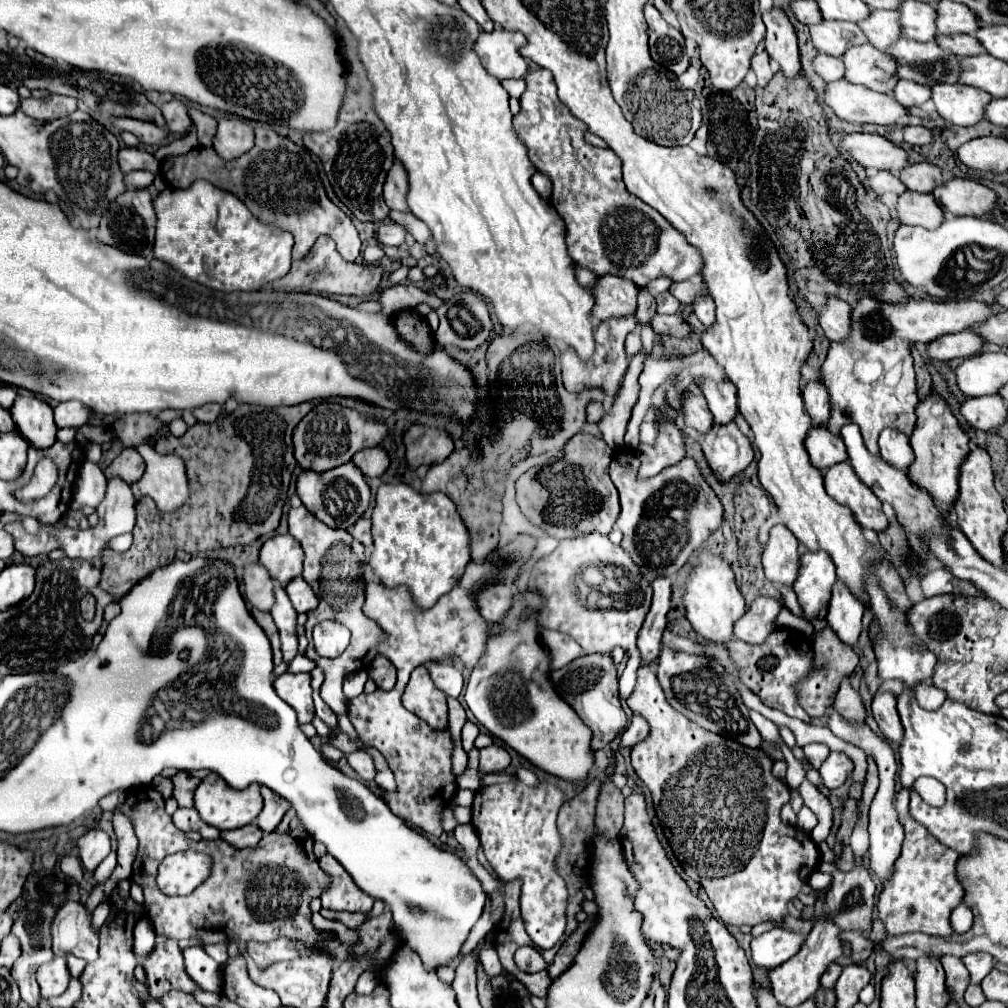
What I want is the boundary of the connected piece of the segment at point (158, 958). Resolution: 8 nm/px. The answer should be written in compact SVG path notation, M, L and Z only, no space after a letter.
M166 940L162 944L156 946L156 950L152 952L152 956L144 962L144 970L146 970L146 984L150 986L150 994L152 998L160 998L170 990L182 990L182 992L194 992L198 986L194 984L194 980L190 980L190 976L184 970L184 958L182 952L178 948L178 944L174 940Z

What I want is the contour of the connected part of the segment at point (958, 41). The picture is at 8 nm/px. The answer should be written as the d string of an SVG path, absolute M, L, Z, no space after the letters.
M936 34L936 42L938 42L944 50L950 50L952 54L958 54L960 58L986 54L986 48L978 42L978 38L968 36L968 34L950 34L950 36Z

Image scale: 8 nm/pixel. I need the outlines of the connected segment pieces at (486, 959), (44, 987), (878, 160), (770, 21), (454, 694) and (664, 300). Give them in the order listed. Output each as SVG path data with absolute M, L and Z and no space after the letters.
M494 948L482 950L482 966L484 966L484 970L486 970L488 976L498 976L498 974L502 974L502 964L500 964Z
M54 958L46 964L42 964L36 972L40 990L42 990L42 998L52 998L52 996L60 996L70 982L70 972L66 968L66 958Z
M846 134L842 152L850 152L864 168L900 172L908 166L906 150L878 134Z
M770 8L764 16L766 32L766 50L772 60L780 64L780 70L792 78L800 72L800 52L796 44L796 32L782 8Z
M424 662L432 682L450 698L458 698L462 692L462 674L448 662Z
M662 292L656 296L656 304L658 304L658 314L676 314L680 308L680 302L670 294L670 292Z

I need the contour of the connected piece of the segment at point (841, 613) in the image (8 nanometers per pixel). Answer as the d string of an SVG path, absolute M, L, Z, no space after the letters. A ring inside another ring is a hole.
M836 582L832 586L832 600L828 608L826 622L832 626L834 634L848 646L854 646L860 638L862 632L862 616L864 616L864 606L850 594L850 590L842 584Z

